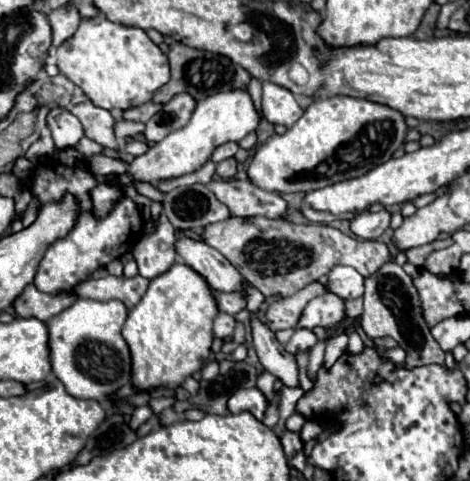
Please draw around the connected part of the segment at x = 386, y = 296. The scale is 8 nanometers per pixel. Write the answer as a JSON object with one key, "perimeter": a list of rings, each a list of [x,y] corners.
{"perimeter":[[[387,261],[381,265],[371,277],[365,277],[365,293],[363,293],[363,313],[361,327],[367,337],[393,337],[407,351],[407,367],[421,367],[431,363],[445,363],[445,351],[431,337],[427,323],[423,321],[421,303],[417,297],[417,289],[413,287],[411,277],[403,271],[395,261]]]}

